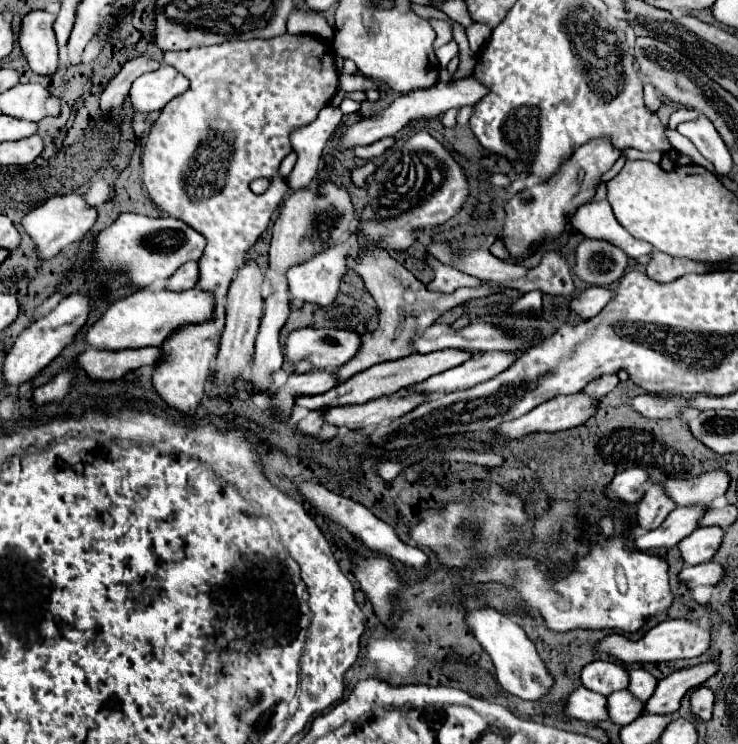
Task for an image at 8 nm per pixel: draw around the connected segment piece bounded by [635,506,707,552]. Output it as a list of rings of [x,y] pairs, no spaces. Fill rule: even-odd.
[[[705,506],[675,508],[659,528],[637,536],[635,548],[643,550],[643,552],[673,548],[675,542],[683,540],[685,536],[689,536],[697,528],[697,522],[705,510],[707,510]]]

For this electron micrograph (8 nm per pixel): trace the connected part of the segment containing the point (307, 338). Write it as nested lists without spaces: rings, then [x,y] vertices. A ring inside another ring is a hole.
[[[299,328],[289,332],[285,346],[283,346],[283,354],[291,364],[297,364],[301,360],[311,362],[313,368],[317,370],[335,370],[341,364],[345,364],[351,356],[355,356],[359,348],[359,334],[351,332],[351,330],[341,330],[341,328]]]

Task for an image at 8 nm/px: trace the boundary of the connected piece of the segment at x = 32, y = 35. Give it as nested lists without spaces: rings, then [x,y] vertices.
[[[31,10],[21,20],[19,46],[27,64],[37,74],[53,74],[57,70],[57,40],[53,32],[55,14],[45,10]]]

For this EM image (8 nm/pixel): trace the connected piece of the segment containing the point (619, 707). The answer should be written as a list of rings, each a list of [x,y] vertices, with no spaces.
[[[627,690],[607,696],[607,716],[613,724],[619,724],[619,726],[631,724],[633,720],[639,718],[641,710],[643,710],[643,702],[633,698]]]

